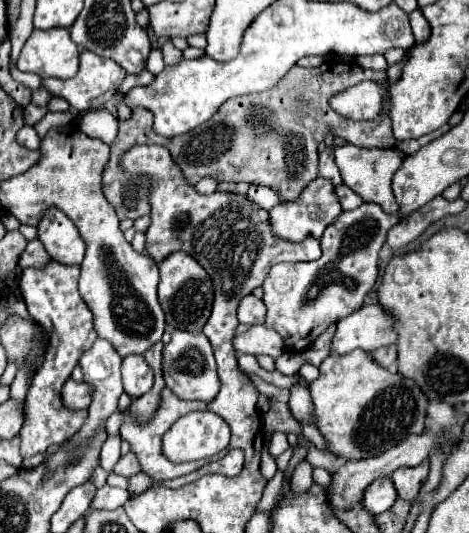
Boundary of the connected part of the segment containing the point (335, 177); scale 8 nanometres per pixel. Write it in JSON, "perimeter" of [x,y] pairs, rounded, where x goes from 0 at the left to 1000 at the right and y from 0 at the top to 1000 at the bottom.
{"perimeter":[[[704,276],[682,287],[682,332],[708,336],[712,347],[721,347],[721,343],[729,340],[725,321],[721,321],[721,313],[716,313],[716,306],[712,306],[712,287],[708,287]]]}

